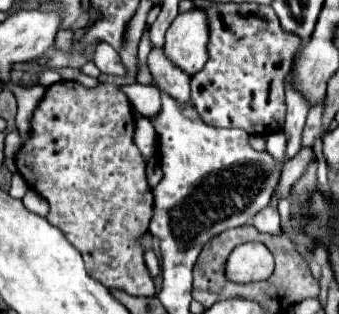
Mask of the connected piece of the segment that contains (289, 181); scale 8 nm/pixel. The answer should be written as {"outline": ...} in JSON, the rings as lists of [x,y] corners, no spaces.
{"outline":[[[301,149],[301,153],[297,153],[297,157],[293,157],[291,161],[285,163],[283,173],[281,173],[281,183],[279,183],[281,197],[289,197],[291,185],[303,175],[309,161],[311,161],[311,149]]]}

